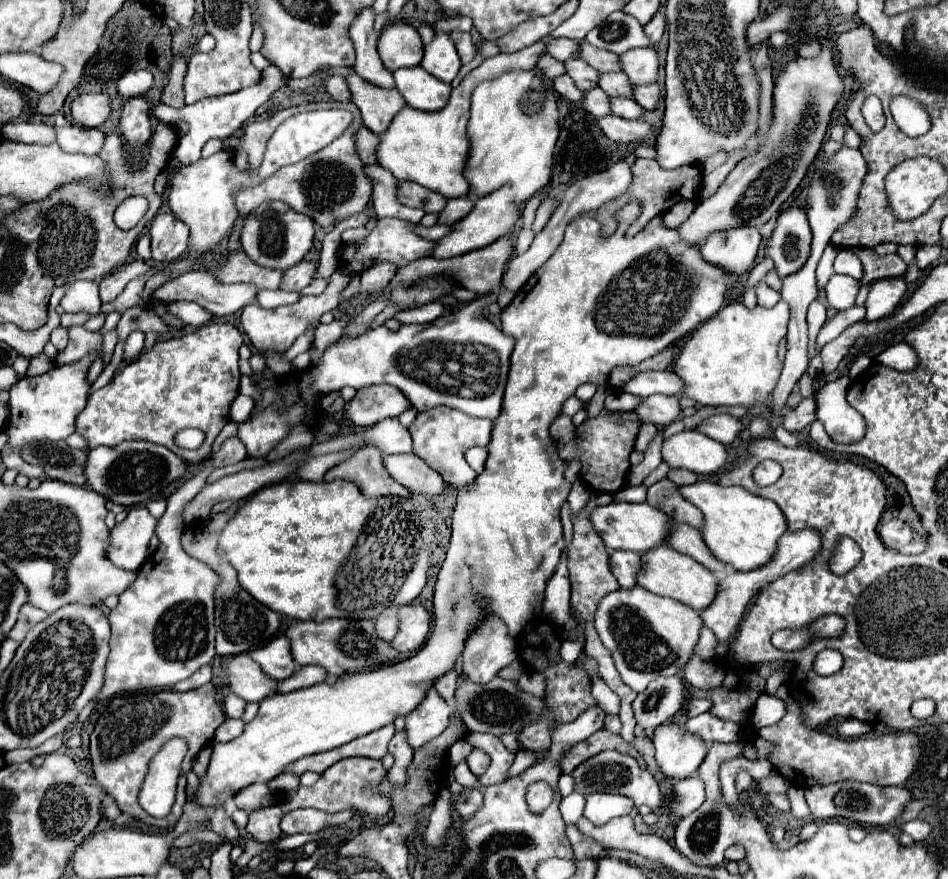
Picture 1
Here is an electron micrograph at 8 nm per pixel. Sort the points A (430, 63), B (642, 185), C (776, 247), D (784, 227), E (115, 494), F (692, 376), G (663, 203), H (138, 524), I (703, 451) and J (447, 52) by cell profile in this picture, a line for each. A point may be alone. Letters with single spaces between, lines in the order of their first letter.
A J
B G
C D
E
F
H
I

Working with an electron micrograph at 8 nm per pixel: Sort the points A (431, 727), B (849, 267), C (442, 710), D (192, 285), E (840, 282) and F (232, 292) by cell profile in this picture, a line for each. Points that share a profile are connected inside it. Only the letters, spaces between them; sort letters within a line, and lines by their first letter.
A C
B
D F
E

